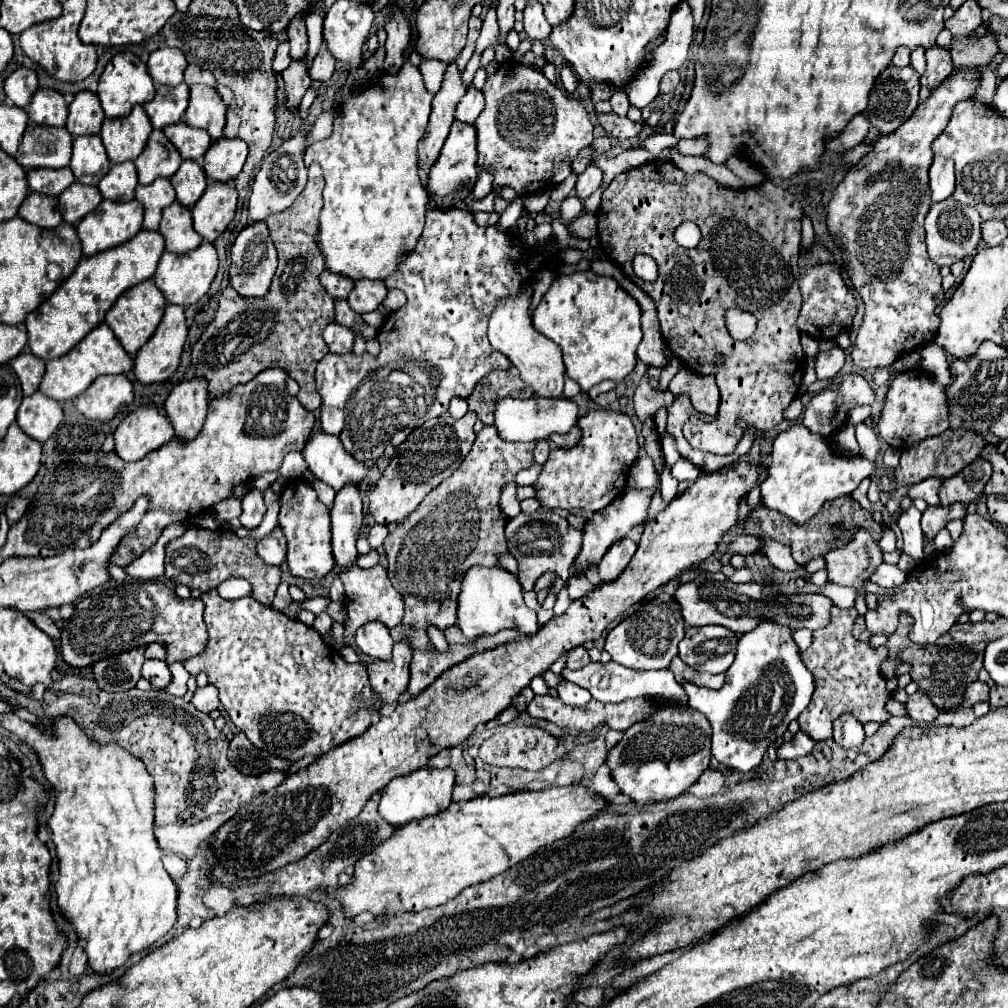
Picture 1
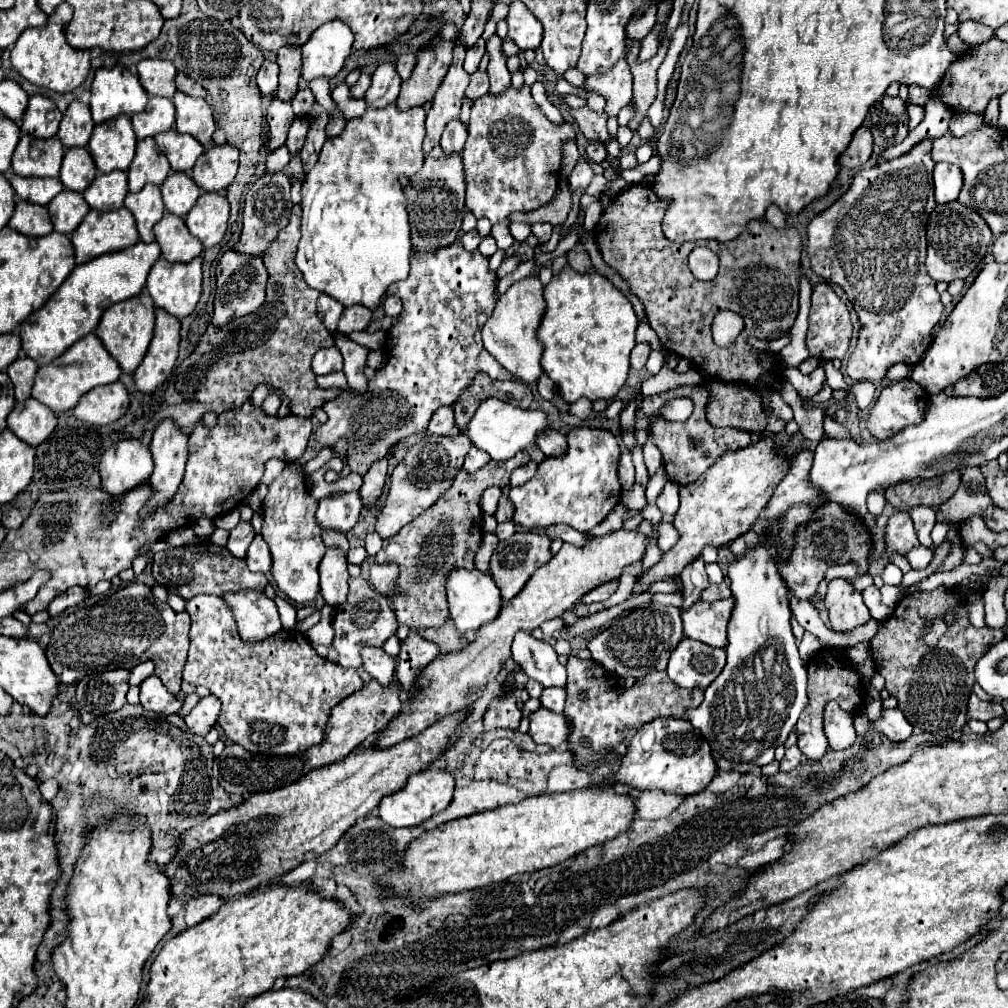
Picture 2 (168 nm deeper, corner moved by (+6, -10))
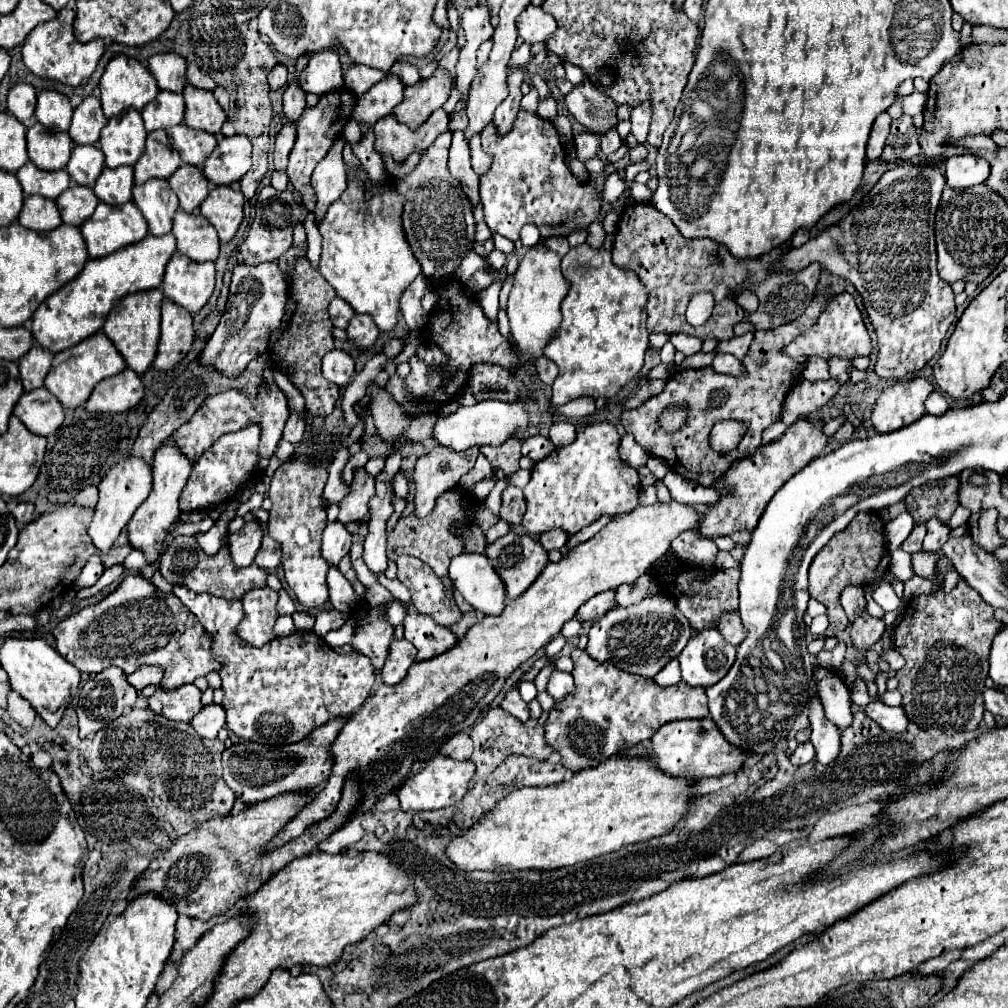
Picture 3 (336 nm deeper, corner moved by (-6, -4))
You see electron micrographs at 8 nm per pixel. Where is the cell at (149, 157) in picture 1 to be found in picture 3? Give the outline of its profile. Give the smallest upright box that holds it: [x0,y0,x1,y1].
[135,130,181,184]

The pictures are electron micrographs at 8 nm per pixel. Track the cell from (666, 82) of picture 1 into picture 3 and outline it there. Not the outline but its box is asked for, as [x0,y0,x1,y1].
[631,108,649,144]

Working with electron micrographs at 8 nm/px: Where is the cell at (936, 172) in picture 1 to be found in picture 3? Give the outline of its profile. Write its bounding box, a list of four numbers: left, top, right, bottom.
[945,152,989,188]

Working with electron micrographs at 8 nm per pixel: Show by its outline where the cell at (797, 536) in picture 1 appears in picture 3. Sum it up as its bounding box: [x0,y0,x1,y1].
[809,512,891,638]

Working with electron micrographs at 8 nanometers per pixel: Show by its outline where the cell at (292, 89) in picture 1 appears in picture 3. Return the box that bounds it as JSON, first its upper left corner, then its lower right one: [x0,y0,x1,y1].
[273,124,295,170]

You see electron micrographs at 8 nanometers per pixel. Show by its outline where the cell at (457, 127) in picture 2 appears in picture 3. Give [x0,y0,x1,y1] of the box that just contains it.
[449,132,479,208]

